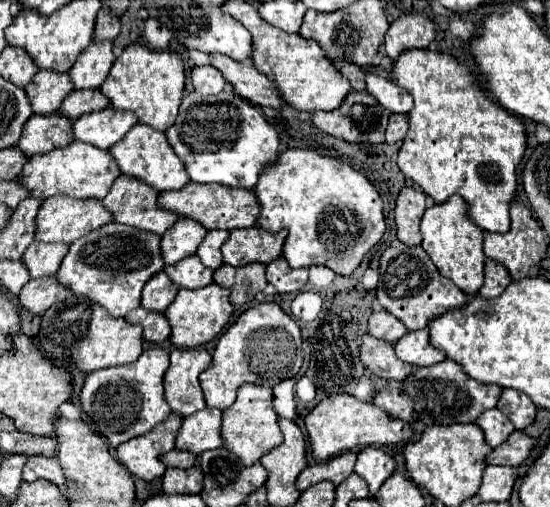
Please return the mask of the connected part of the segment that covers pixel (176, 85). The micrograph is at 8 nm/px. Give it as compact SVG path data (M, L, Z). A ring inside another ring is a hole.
M129 44L123 54L115 60L109 76L101 84L101 94L109 98L115 110L133 112L139 122L155 128L167 130L175 122L185 86L183 62L171 52L155 52L141 44Z

